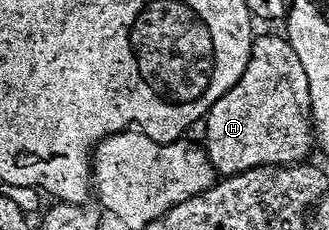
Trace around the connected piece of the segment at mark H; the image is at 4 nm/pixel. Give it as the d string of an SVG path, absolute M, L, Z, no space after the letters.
M262 34L253 39L250 44L250 55L248 56L248 64L244 68L244 72L240 76L240 80L236 80L236 84L232 84L232 88L228 88L224 92L224 96L220 96L220 100L216 100L216 104L210 106L210 111L204 115L204 127L206 126L206 144L204 151L206 158L210 161L211 168L219 175L229 176L231 174L242 174L246 170L252 170L257 166L289 166L298 164L303 161L302 158L309 152L310 146L312 150L312 123L308 117L308 99L306 96L306 77L304 70L300 68L300 60L296 60L296 52L292 52L289 41L285 37L277 38L274 34Z

